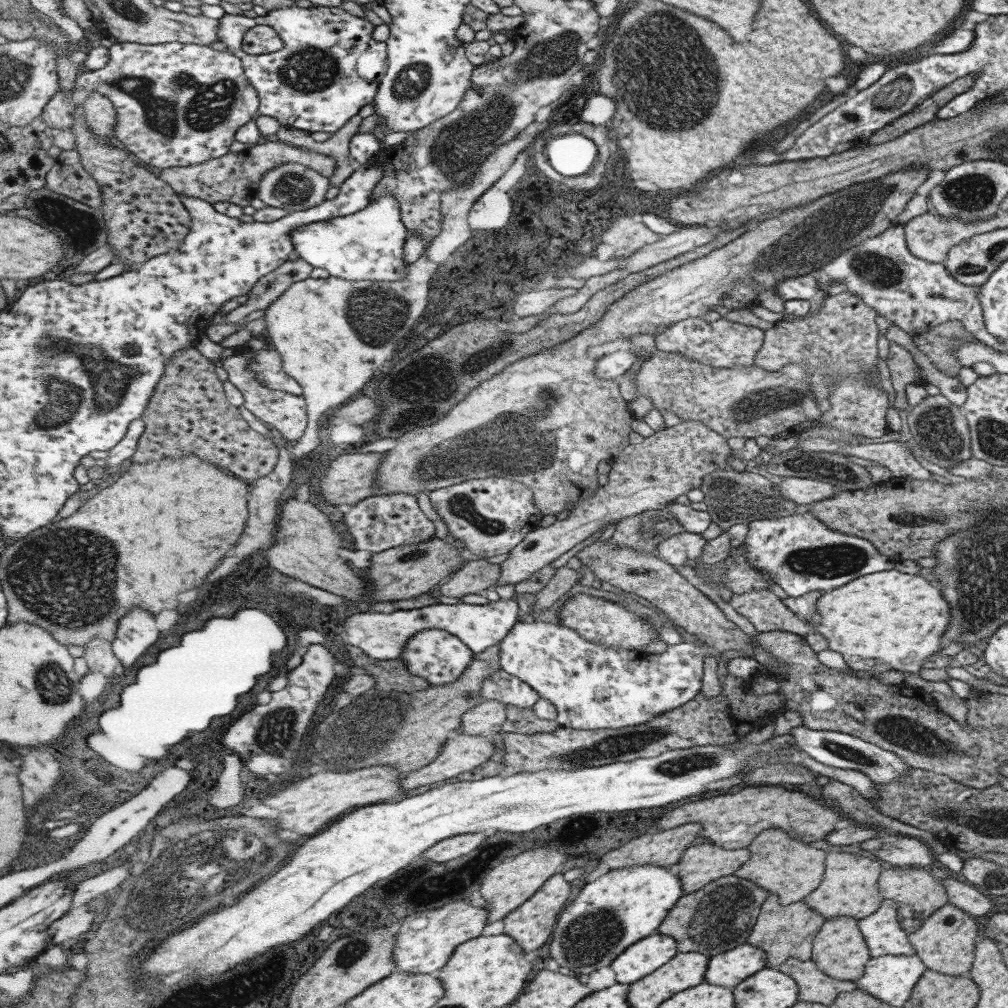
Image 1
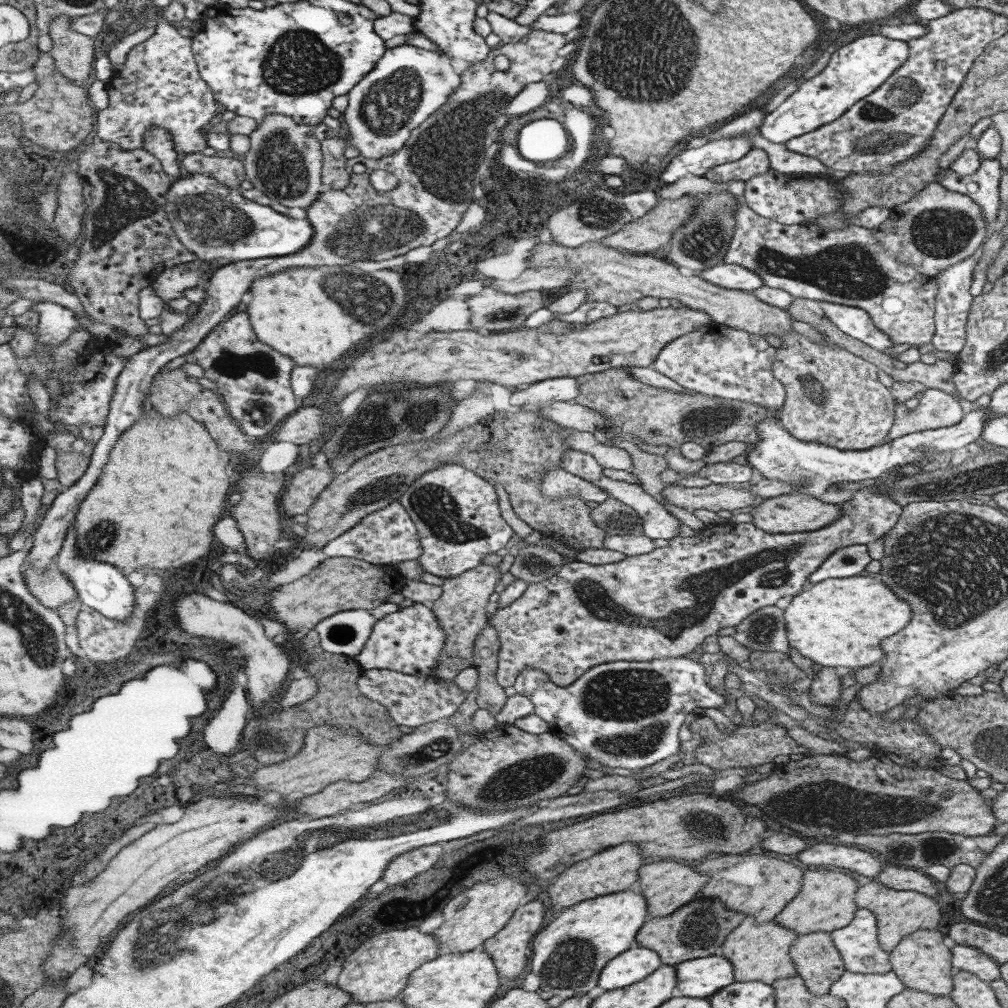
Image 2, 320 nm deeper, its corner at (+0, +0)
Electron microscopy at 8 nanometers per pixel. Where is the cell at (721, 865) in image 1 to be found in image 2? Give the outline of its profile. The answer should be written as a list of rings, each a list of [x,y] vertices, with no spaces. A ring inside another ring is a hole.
[[[658,861],[643,865],[641,868],[641,881],[634,887],[646,895],[650,918],[663,917],[674,912],[680,906],[686,905],[698,894],[699,889],[708,881],[708,876],[677,861]]]

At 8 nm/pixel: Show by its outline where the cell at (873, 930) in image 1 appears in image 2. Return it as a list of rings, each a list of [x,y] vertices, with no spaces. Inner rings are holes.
[[[866,908],[855,909],[847,926],[831,931],[830,939],[847,972],[881,974],[891,968],[889,952],[878,945],[874,914]]]

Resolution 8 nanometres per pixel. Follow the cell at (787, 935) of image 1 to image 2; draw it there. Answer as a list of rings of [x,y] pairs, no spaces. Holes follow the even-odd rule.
[[[746,915],[743,920],[726,936],[720,948],[720,954],[732,966],[734,982],[755,981],[771,984],[780,978],[789,978],[796,974],[794,964],[789,958],[788,950],[797,938],[792,930],[779,926],[772,920],[761,923],[754,921],[752,916]]]

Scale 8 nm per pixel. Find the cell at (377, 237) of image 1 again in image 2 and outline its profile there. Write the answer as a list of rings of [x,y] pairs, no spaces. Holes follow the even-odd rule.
[[[187,173],[174,178],[170,188],[169,205],[166,206],[179,235],[189,250],[203,262],[253,261],[269,257],[295,254],[313,244],[314,226],[308,218],[291,218],[276,211],[271,205],[252,201],[242,194],[242,189],[224,185],[210,174]]]

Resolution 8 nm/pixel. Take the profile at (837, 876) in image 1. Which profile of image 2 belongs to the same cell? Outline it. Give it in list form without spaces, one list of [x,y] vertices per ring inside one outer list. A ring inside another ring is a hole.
[[[817,868],[802,874],[800,883],[799,892],[772,918],[773,922],[785,926],[797,935],[817,930],[830,933],[847,926],[857,909],[854,903],[854,892],[857,887],[852,877],[834,868]]]

